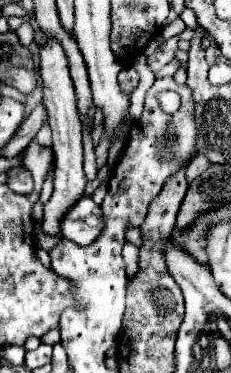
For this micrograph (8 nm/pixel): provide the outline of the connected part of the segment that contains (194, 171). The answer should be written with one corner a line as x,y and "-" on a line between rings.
194,156
194,160
188,164
188,168
186,168
186,178
188,178
188,182
192,182
194,178
198,178
208,166
210,166
212,162
206,158
206,156

